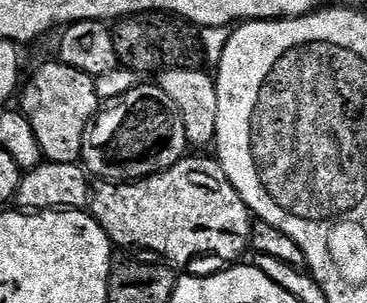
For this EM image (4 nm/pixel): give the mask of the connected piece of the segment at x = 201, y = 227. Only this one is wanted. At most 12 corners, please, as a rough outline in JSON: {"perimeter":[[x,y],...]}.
{"perimeter":[[213,156],[98,181],[114,247],[233,264],[251,211]]}

